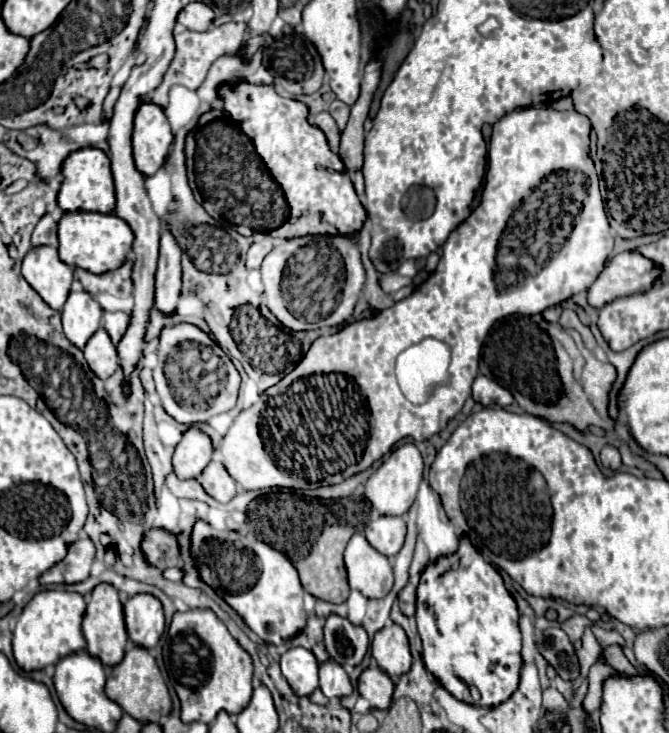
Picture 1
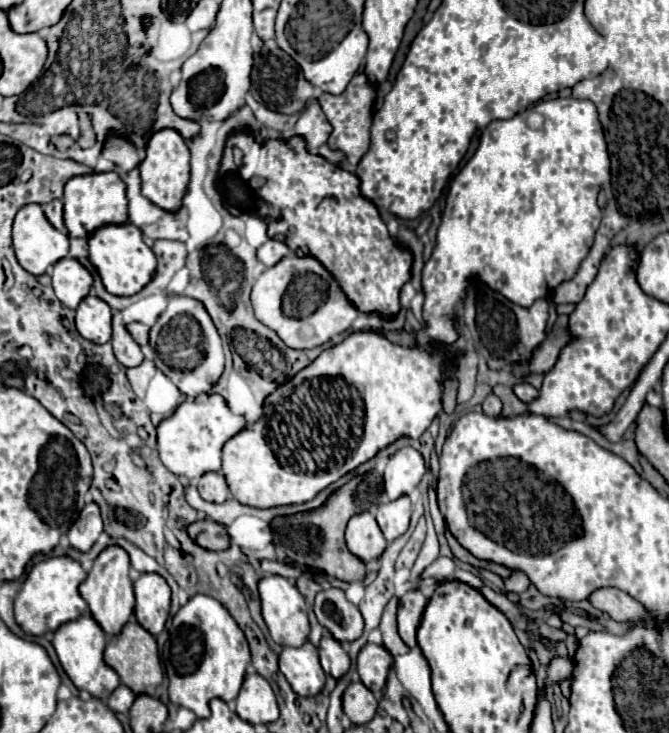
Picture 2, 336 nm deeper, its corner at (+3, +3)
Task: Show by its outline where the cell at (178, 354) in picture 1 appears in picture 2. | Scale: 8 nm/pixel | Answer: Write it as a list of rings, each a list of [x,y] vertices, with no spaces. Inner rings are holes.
[[[181,296],[171,300],[165,312],[159,316],[157,324],[151,328],[151,340],[153,350],[157,352],[157,356],[153,358],[155,366],[167,376],[171,376],[171,380],[187,398],[207,394],[223,374],[225,356],[221,336],[205,306],[195,298]]]

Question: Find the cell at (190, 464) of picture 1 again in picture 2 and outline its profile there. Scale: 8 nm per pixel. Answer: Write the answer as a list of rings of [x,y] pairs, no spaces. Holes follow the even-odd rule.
[[[207,394],[207,398],[195,402],[183,402],[177,410],[159,422],[157,446],[161,462],[177,476],[199,478],[205,472],[221,470],[221,448],[223,444],[247,428],[247,420],[229,410],[227,402],[219,394]]]

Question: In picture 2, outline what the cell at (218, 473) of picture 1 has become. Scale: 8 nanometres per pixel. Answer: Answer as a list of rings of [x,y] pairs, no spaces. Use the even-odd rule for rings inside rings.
[[[221,472],[203,474],[197,480],[197,490],[199,490],[201,498],[207,500],[207,502],[225,502],[227,500],[227,494],[229,494],[225,476]]]

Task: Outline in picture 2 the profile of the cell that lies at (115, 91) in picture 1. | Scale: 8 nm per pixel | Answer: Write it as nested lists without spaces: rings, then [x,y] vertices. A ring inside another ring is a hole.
[[[107,138],[107,146],[103,148],[103,158],[115,162],[121,172],[131,172],[141,164],[141,154],[137,154],[137,148],[131,146],[131,142],[123,142],[123,138]]]

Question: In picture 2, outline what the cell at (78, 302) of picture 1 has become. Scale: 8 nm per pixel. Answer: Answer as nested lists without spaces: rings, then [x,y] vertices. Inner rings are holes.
[[[61,258],[55,262],[51,268],[51,278],[57,298],[71,310],[79,306],[93,284],[91,272],[75,258]]]

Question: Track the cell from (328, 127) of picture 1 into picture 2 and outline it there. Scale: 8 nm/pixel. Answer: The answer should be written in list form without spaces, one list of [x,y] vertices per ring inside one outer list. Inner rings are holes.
[[[313,102],[297,120],[295,124],[295,134],[301,136],[307,144],[307,150],[311,154],[317,154],[317,148],[327,142],[331,134],[331,124],[327,122],[323,110],[319,108],[317,102]]]

